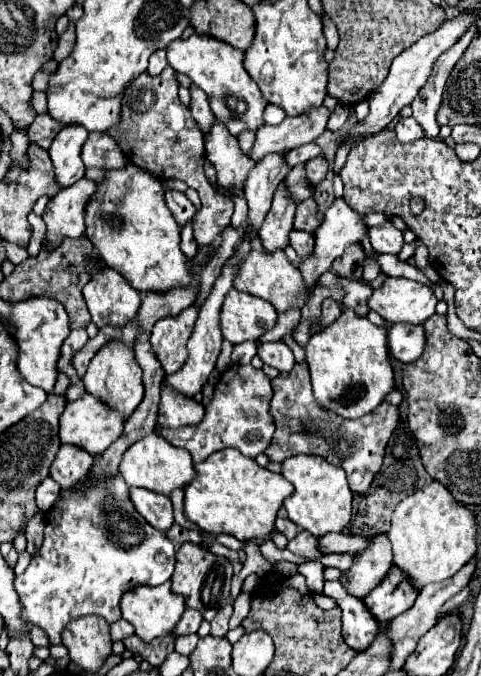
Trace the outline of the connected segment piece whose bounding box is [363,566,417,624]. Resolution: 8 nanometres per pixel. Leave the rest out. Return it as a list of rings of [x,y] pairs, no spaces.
[[[393,566],[381,584],[375,586],[367,598],[363,598],[363,604],[369,608],[375,620],[381,620],[381,624],[385,624],[393,616],[399,616],[411,608],[415,598],[417,592],[411,588],[409,580]]]

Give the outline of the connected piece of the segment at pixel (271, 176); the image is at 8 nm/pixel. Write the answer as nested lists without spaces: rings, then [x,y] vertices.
[[[267,154],[247,174],[243,192],[249,204],[249,222],[255,226],[255,230],[259,230],[259,226],[263,224],[271,208],[275,188],[279,182],[285,180],[289,170],[291,168],[285,162],[285,154]]]

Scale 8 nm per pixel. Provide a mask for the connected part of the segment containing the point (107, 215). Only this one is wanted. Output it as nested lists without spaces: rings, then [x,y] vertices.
[[[127,162],[127,168],[105,172],[95,196],[85,208],[85,234],[101,260],[117,270],[139,292],[165,292],[187,286],[191,280],[189,262],[179,248],[179,226],[165,204],[165,188],[159,178]]]

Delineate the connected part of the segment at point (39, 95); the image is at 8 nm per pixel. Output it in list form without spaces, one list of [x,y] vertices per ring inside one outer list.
[[[33,92],[31,108],[35,110],[35,114],[43,114],[43,112],[47,112],[47,96],[45,96],[45,92]]]

